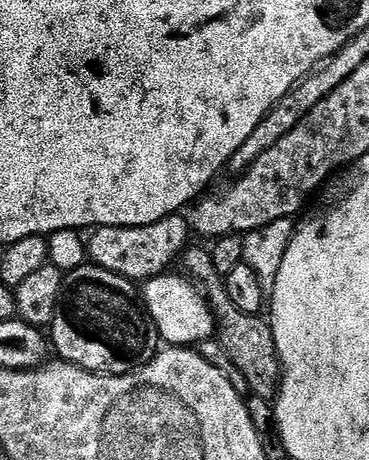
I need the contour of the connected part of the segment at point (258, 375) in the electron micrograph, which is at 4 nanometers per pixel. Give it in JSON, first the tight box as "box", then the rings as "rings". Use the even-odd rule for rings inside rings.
{"box":[180,247,280,401],"rings":[[[189,247],[180,258],[180,264],[188,269],[187,275],[195,278],[197,283],[204,284],[206,302],[212,316],[218,319],[217,341],[226,358],[238,370],[237,375],[246,383],[247,391],[263,400],[273,401],[279,392],[280,361],[278,360],[276,343],[271,323],[261,315],[244,313],[234,306],[226,290],[223,277],[214,270],[213,258],[207,249]]]}

